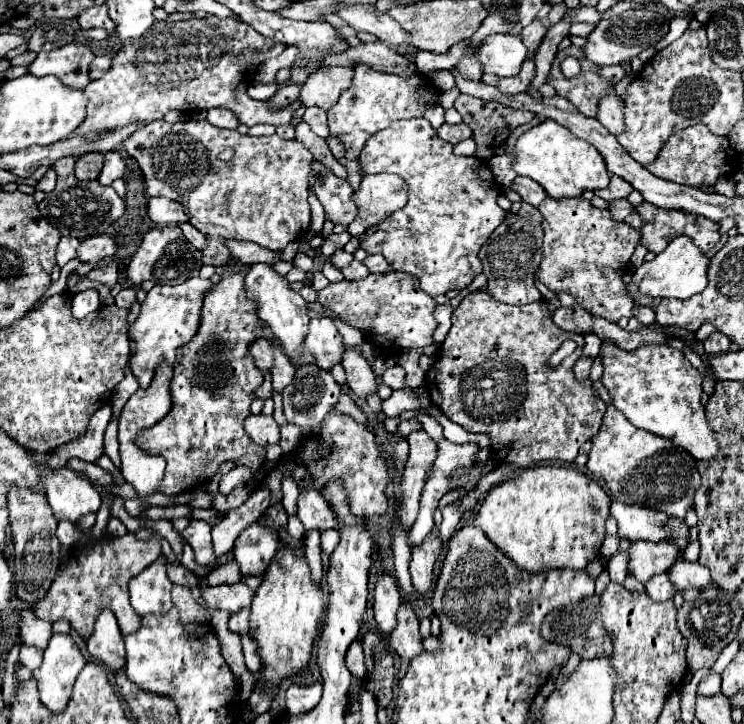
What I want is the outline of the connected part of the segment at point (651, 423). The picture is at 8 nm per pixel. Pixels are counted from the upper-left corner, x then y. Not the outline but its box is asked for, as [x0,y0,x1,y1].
[601,345,719,459]

